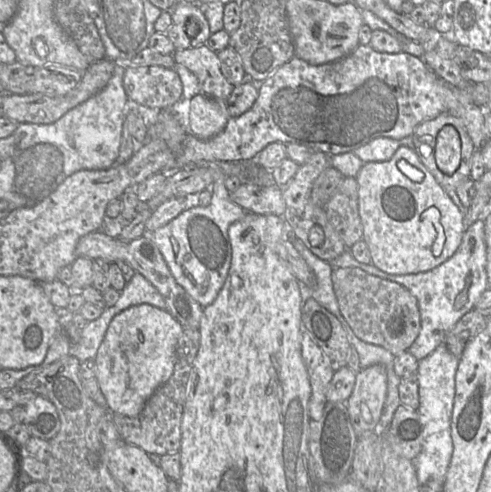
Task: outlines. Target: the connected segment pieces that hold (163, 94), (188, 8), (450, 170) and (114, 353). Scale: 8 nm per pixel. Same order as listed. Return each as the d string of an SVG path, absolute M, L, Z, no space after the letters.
M157 65L126 67L123 87L131 105L151 110L169 109L183 97L176 71Z
M180 2L171 9L172 24L165 32L175 50L205 44L211 35L209 23L199 3Z
M446 125L438 132L435 145L435 160L440 171L452 175L461 163L461 140L457 130Z
M147 303L130 306L112 318L94 357L95 378L111 414L127 417L140 414L147 400L172 375L176 362L176 346L183 329L168 311Z

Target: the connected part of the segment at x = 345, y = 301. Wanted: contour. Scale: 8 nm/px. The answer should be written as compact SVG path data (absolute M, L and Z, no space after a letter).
M357 267L333 268L332 282L339 309L358 338L380 345L394 356L408 351L421 329L418 301L408 289Z

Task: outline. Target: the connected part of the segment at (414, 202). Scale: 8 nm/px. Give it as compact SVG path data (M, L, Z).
M402 145L387 161L366 162L356 179L363 240L368 245L374 266L388 274L416 274L439 266L456 252L466 231L463 214L420 161L415 150Z

